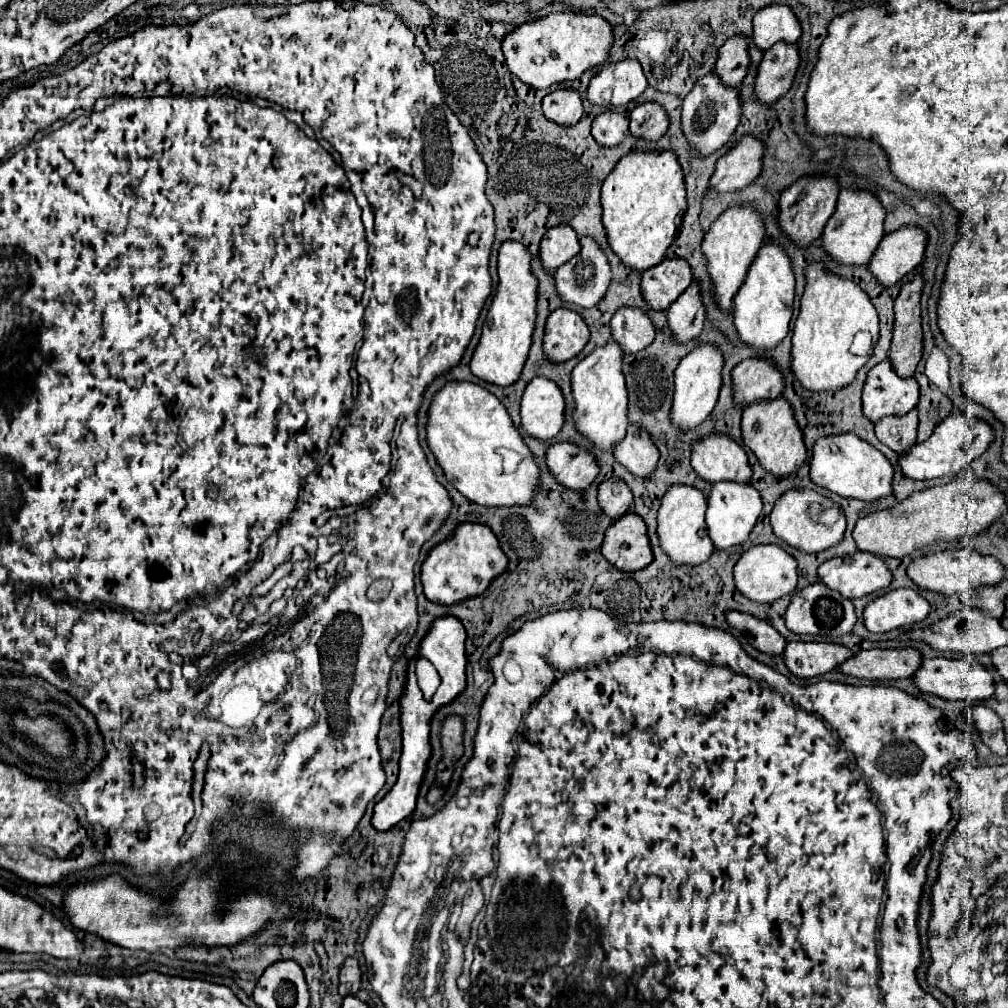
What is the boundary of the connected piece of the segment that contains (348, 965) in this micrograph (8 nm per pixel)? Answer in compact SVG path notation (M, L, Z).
M347 958L345 964L341 966L341 974L339 974L339 994L341 996L357 994L359 988L361 988L359 962L355 958Z

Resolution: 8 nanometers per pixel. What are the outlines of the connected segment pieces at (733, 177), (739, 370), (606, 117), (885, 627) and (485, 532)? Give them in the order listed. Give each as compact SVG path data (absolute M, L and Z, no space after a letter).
M743 134L739 142L717 160L711 188L717 192L735 192L751 184L763 168L765 142L753 134Z
M747 358L733 370L733 388L735 402L747 406L751 402L777 398L785 388L785 380L771 358Z
M603 112L595 116L591 134L601 146L617 146L623 142L625 134L629 130L629 118L619 112Z
M897 588L865 606L863 620L869 632L889 632L927 618L931 606L913 588Z
M461 524L453 538L435 546L421 566L423 594L435 604L457 604L473 596L481 596L489 584L501 576L509 566L509 558L499 546L497 536L483 524Z

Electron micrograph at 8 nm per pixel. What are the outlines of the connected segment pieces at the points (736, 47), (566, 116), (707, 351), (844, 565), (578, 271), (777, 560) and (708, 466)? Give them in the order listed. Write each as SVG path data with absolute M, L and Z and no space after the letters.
M737 34L725 42L719 50L719 60L715 72L721 74L725 84L739 86L749 70L749 44L751 40L745 34Z
M555 90L543 98L543 112L549 120L571 126L583 116L583 104L577 90Z
M697 344L677 366L675 370L675 396L673 396L673 408L671 418L673 424L681 430L693 428L701 424L711 410L715 408L719 388L721 388L721 370L723 370L723 352L715 344Z
M869 552L831 558L819 566L817 574L823 584L851 600L887 588L893 578L887 564Z
M583 236L579 242L581 242L581 252L557 268L555 282L557 282L557 290L563 300L573 302L583 308L593 308L605 296L609 288L611 266L609 266L605 252L599 248L599 244L593 238Z
M761 544L751 546L741 554L735 564L735 584L741 594L755 602L775 602L781 596L787 596L797 586L797 560L789 556L777 544Z
M715 432L693 442L691 466L703 478L713 482L733 480L749 482L749 462L745 450L727 434Z

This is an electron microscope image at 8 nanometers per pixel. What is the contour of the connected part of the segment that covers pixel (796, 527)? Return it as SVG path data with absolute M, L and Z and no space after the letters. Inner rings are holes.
M791 488L791 490L787 490L785 494L781 494L777 498L777 502L775 502L773 510L771 510L771 526L773 526L773 532L777 534L777 538L785 540L787 544L791 544L791 546L795 546L795 548L799 548L799 550L803 550L807 554L817 554L821 550L827 550L829 546L835 546L837 542L841 542L843 532L845 532L845 516L843 514L839 514L837 522L831 524L831 526L825 526L825 524L813 520L809 516L809 508L815 502L825 506L825 508L831 506L831 502L825 496L821 496L819 492L815 492L815 490Z

